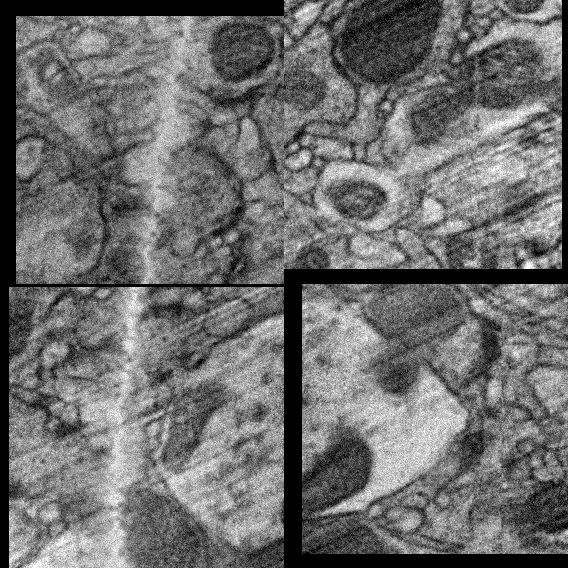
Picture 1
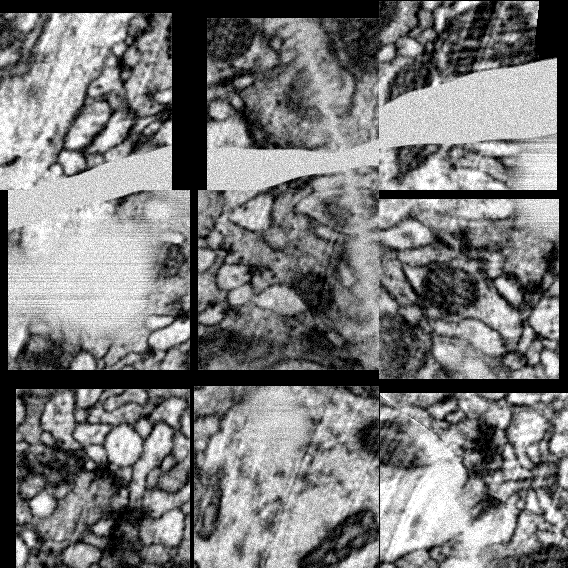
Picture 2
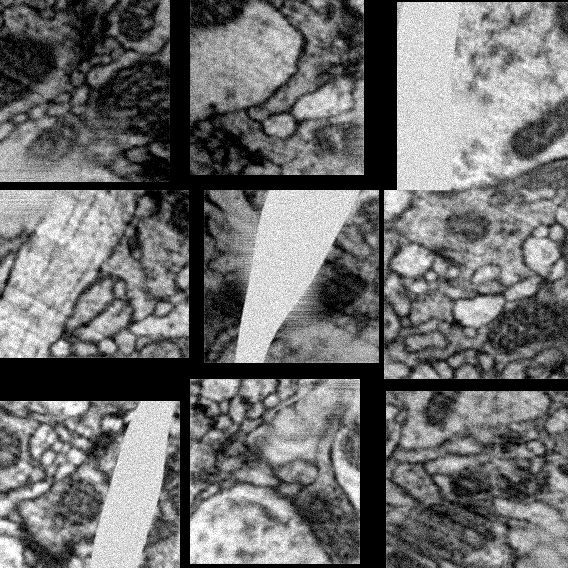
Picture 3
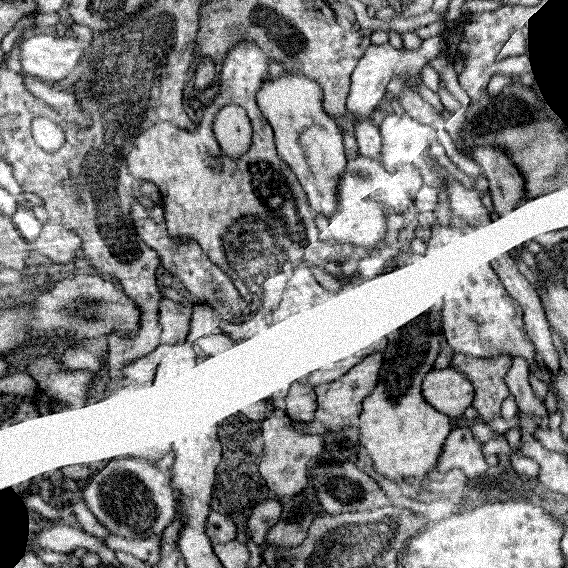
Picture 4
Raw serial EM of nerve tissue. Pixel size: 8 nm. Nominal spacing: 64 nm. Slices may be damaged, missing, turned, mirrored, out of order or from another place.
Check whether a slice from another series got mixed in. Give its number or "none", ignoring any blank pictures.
4

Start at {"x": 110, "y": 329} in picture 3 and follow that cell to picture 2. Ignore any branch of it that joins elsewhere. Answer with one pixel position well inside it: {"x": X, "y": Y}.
{"x": 117, "y": 129}

